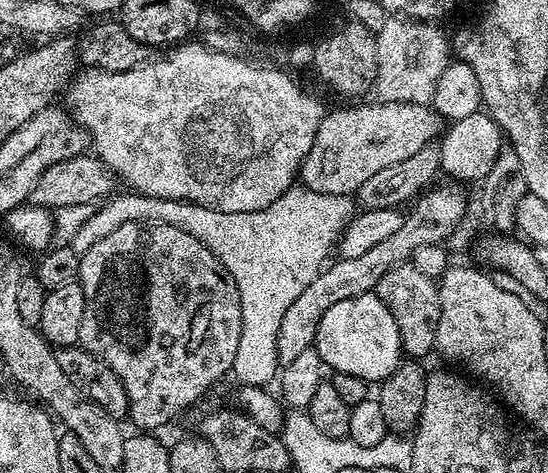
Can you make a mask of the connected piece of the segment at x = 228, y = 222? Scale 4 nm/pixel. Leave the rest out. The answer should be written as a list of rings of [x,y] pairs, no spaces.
[[[295,185],[285,191],[267,208],[260,211],[216,211],[200,204],[185,200],[158,199],[155,196],[143,196],[140,193],[126,192],[126,195],[113,195],[108,201],[97,207],[90,218],[92,224],[86,222],[88,228],[82,228],[77,234],[74,247],[77,252],[84,253],[100,242],[102,238],[116,230],[127,221],[144,220],[148,223],[161,223],[177,226],[207,246],[222,262],[227,272],[234,278],[235,288],[239,292],[239,304],[242,306],[242,335],[239,338],[238,354],[234,358],[231,375],[241,385],[258,385],[265,387],[275,381],[278,374],[277,334],[294,299],[314,282],[314,278],[323,269],[327,254],[335,245],[337,236],[347,227],[352,214],[351,201],[341,196],[326,195],[312,191],[303,185]]]

